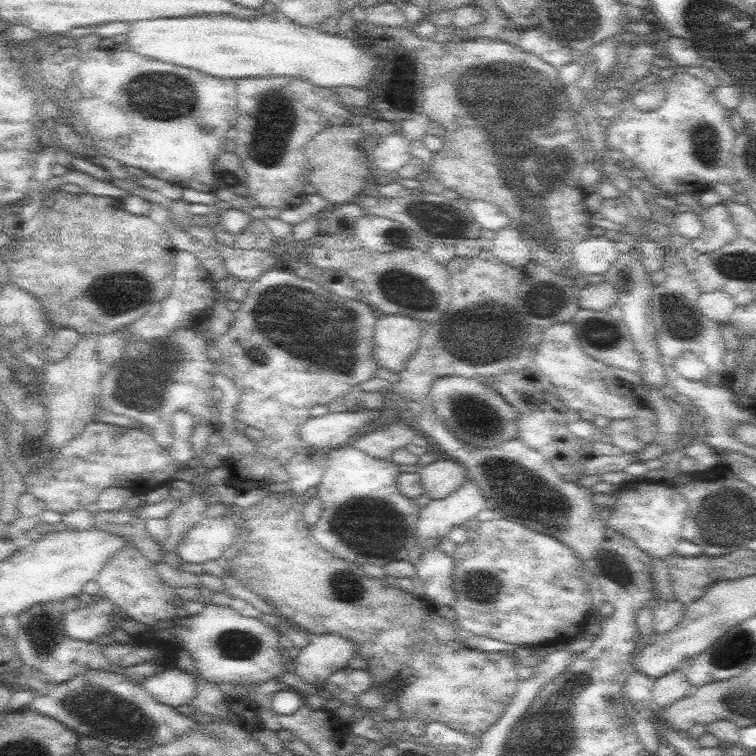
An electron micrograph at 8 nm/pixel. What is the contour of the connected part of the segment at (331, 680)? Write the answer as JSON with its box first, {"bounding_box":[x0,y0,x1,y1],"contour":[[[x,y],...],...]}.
{"bounding_box":[324,666,373,708],"contour":[[[348,666],[331,674],[324,684],[333,698],[348,703],[354,708],[360,707],[358,697],[373,686],[373,676],[368,669],[350,669]]]}

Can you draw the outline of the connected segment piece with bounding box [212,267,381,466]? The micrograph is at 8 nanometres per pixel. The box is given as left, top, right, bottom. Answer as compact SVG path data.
M283 267L268 270L251 283L246 298L234 313L234 322L220 338L212 341L212 345L220 349L218 372L233 380L239 390L240 402L234 420L240 427L262 431L264 438L257 446L265 458L286 466L303 445L300 427L310 421L312 408L344 399L381 368L373 353L375 324L379 319L376 316L365 300L336 296L314 279L300 278L296 272L288 272Z

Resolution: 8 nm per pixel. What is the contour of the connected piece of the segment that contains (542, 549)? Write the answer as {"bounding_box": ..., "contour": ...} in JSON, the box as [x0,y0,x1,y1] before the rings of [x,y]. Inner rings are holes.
{"bounding_box":[451,518,592,650],"contour":[[[500,518],[481,522],[470,541],[456,546],[454,589],[456,602],[451,606],[460,627],[477,634],[503,640],[527,650],[541,644],[569,642],[590,628],[592,591],[577,552],[558,538],[528,530],[526,526]]]}

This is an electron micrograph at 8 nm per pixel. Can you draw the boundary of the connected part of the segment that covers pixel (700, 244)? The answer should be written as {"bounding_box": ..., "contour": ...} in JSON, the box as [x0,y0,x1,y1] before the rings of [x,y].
{"bounding_box":[691,204,739,254],"contour":[[[725,204],[697,209],[703,220],[703,231],[698,238],[691,240],[694,249],[702,254],[714,252],[729,244],[739,235],[730,211]]]}

